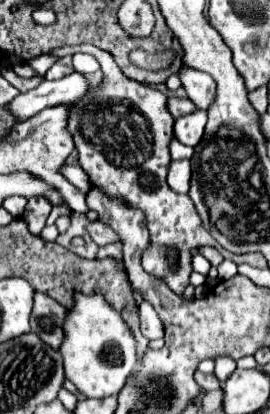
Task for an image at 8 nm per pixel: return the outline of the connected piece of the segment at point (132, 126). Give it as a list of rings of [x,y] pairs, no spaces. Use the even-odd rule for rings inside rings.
[[[92,44],[64,46],[49,52],[57,58],[77,53],[91,53],[107,78],[103,86],[105,90],[89,92],[71,108],[69,130],[79,150],[79,166],[89,174],[91,184],[103,188],[107,196],[119,198],[127,206],[139,208],[145,214],[151,248],[144,252],[142,266],[149,274],[165,278],[173,292],[183,294],[191,274],[191,250],[199,246],[215,248],[215,240],[203,228],[191,198],[187,194],[173,192],[167,184],[171,164],[169,142],[175,122],[167,108],[167,96],[147,84],[125,78],[111,54]],[[169,246],[179,250],[177,270],[169,270],[165,260],[165,250]]]

